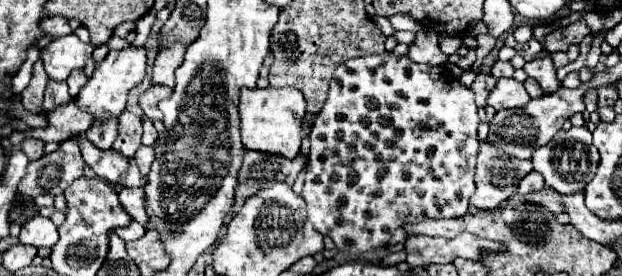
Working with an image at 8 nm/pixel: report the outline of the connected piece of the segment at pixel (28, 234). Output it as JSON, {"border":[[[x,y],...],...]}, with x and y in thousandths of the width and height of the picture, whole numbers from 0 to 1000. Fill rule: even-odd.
{"border":[[[56,779],[34,822],[31,880],[53,888],[53,895],[82,895],[92,873],[92,822],[82,793]]]}

